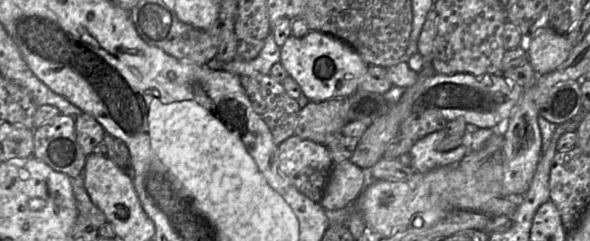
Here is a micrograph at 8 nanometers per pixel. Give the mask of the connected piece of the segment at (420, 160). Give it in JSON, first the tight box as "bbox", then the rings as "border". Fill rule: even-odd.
{"bbox":[410,129,467,173],"border":[[[445,129],[428,134],[414,143],[410,149],[411,165],[415,171],[427,173],[435,168],[457,165],[467,153],[461,144],[453,150],[440,152],[436,146],[446,137]]]}

